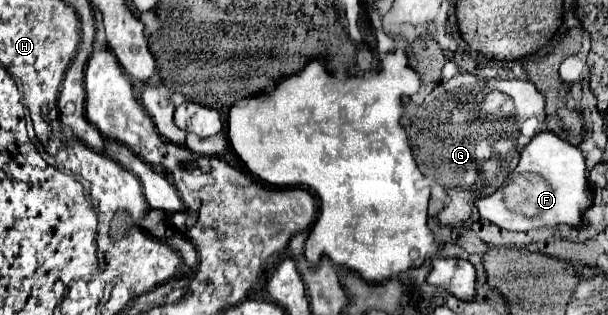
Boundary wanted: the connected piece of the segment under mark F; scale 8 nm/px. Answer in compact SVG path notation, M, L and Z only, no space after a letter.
M540 132L522 150L520 164L494 198L478 200L480 216L504 230L516 232L558 224L578 228L582 224L584 210L592 204L584 168L584 156L576 146L554 136L552 132Z

